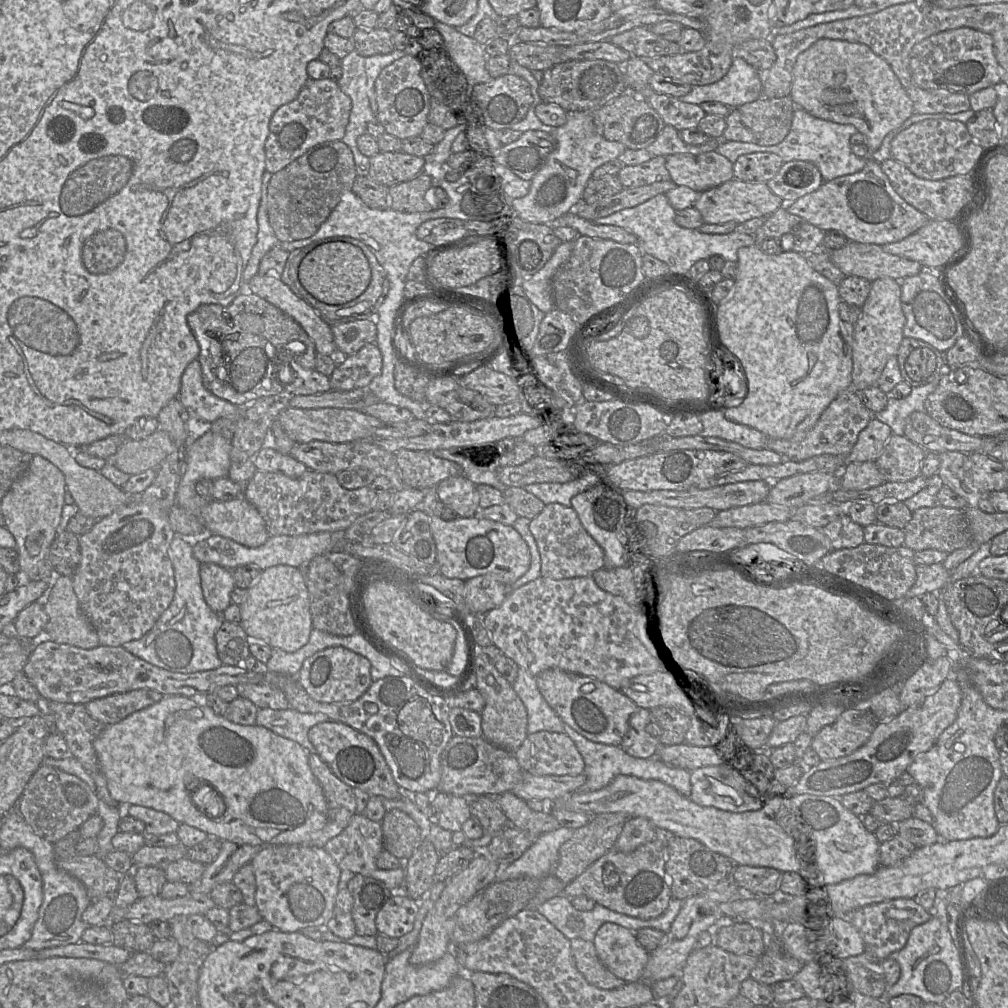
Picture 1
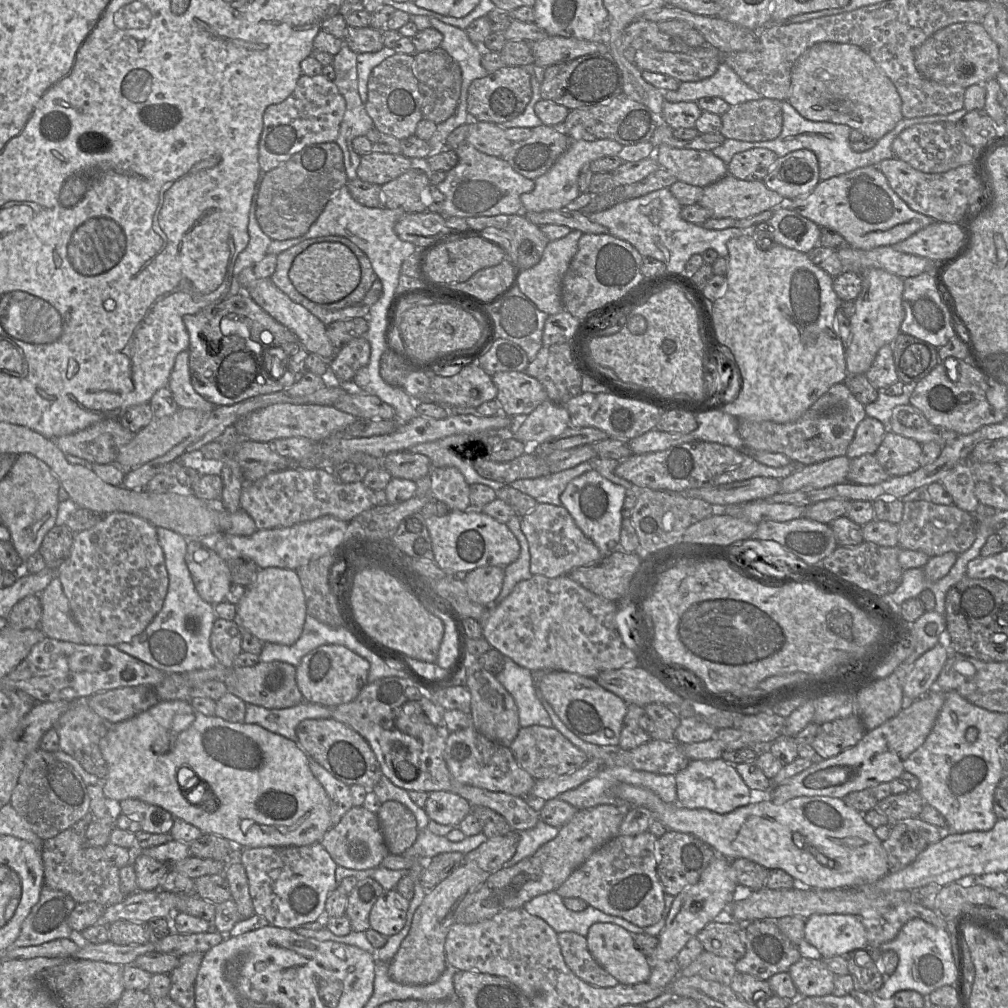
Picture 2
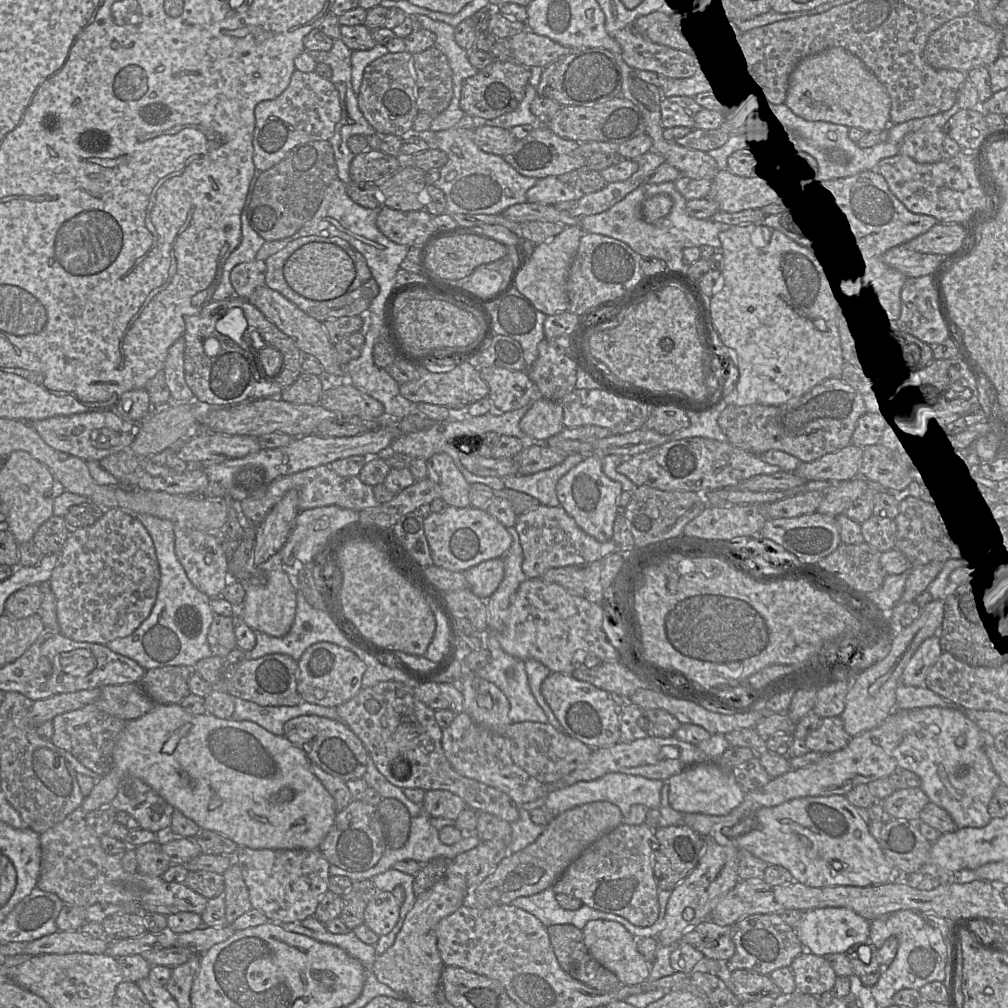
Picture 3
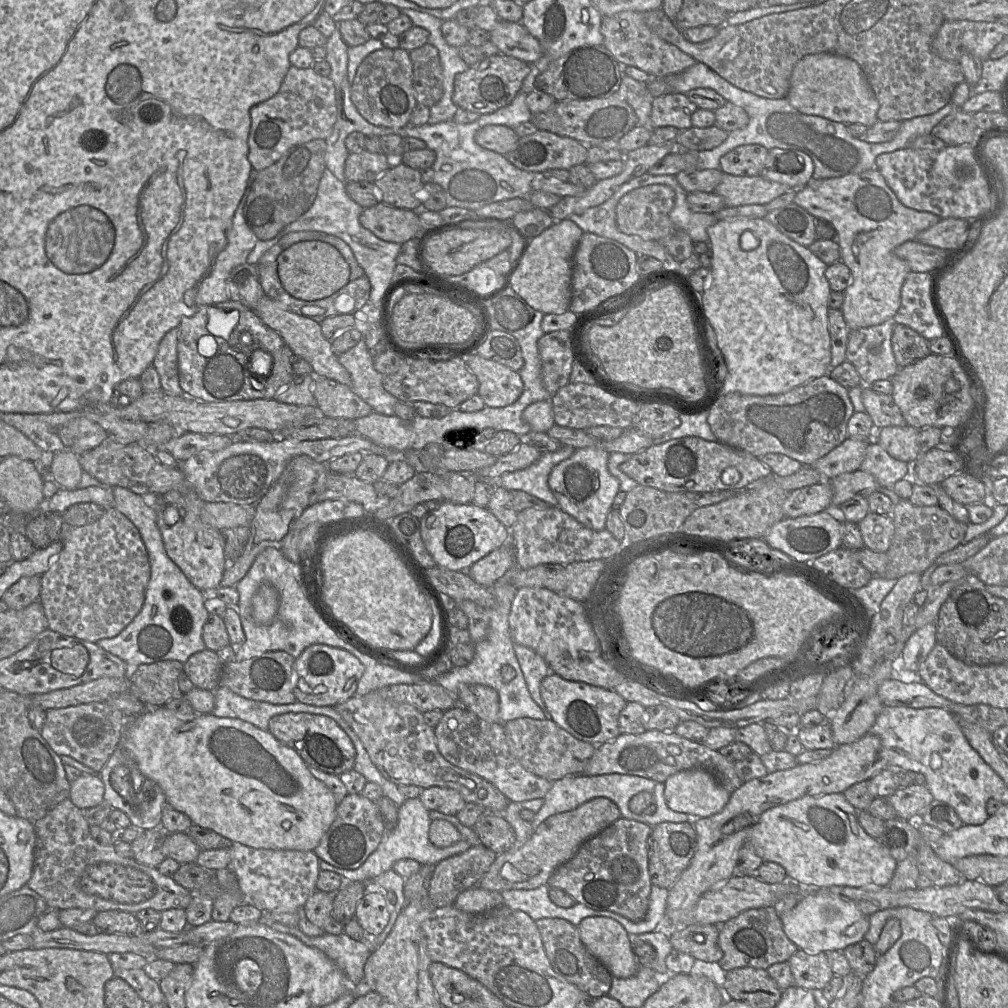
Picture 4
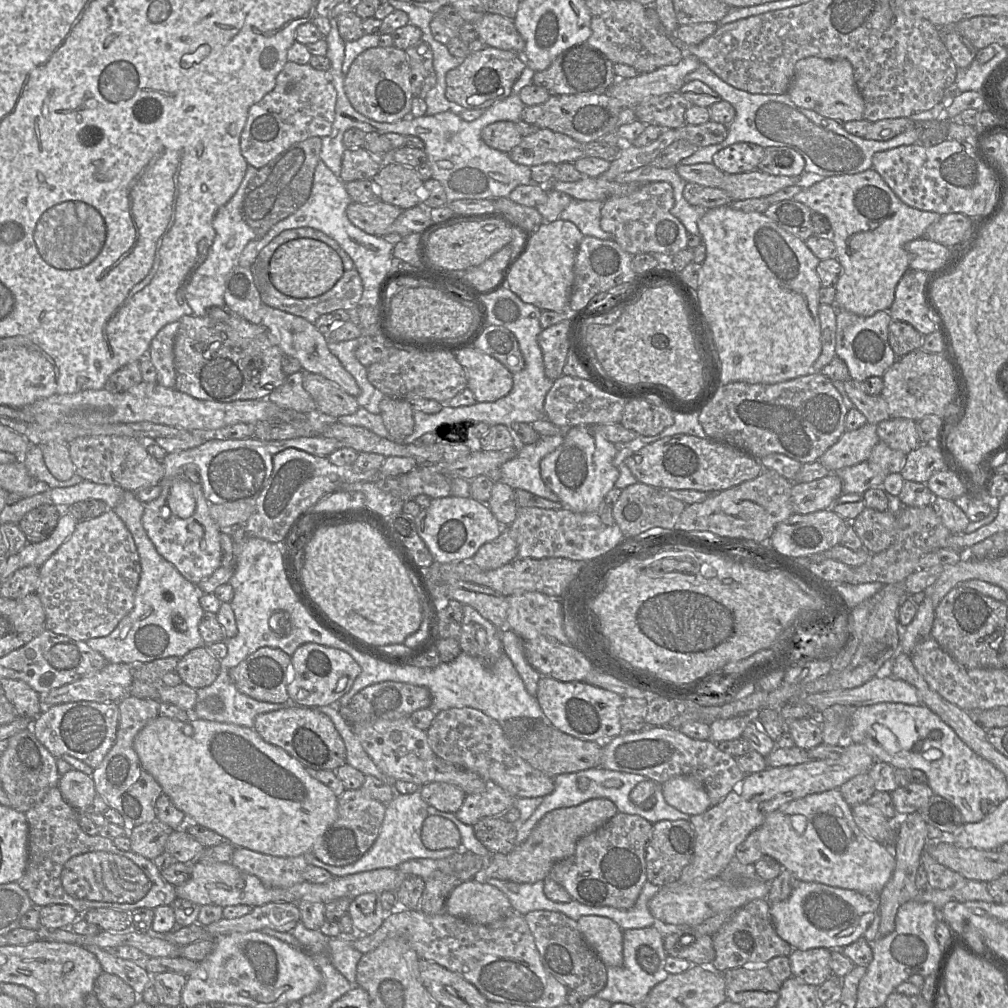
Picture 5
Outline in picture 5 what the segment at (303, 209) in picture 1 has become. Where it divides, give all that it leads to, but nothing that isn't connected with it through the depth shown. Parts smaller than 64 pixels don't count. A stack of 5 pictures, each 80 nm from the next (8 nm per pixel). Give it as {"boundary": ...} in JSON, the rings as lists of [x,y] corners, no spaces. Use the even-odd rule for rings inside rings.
{"boundary":[[[318,136],[297,142],[259,168],[250,180],[242,201],[242,214],[257,238],[275,224],[298,211],[309,199],[313,176],[321,160],[322,139]]]}

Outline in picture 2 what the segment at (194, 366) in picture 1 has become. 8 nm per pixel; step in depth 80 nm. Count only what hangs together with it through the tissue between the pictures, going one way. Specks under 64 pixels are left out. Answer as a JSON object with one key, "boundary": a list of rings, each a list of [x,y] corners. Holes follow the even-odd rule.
{"boundary":[[[184,350],[177,355],[170,374],[169,387],[180,408],[210,413],[216,407],[199,395],[191,384],[188,350]]]}

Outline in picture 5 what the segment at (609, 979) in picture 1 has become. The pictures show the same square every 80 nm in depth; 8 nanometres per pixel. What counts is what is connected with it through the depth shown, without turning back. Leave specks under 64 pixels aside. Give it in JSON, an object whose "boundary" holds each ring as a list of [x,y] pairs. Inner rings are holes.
{"boundary":[[[548,910],[528,912],[524,915],[524,919],[534,937],[543,967],[568,990],[592,997],[605,987],[607,967],[587,944],[575,920],[563,913]]]}

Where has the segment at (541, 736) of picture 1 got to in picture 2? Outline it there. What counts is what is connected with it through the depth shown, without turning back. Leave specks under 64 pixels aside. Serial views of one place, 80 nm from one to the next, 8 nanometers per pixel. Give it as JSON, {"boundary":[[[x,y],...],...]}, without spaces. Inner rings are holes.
{"boundary":[[[539,725],[521,727],[509,749],[519,766],[535,780],[570,773],[584,765],[588,760],[584,752],[573,745],[554,727]]]}

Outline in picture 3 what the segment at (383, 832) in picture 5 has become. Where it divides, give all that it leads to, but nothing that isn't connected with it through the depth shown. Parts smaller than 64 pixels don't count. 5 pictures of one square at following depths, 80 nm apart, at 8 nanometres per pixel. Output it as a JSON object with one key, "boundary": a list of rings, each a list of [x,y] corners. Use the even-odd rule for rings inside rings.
{"boundary":[[[422,809],[418,816],[411,819],[410,832],[406,844],[399,849],[392,849],[387,847],[380,860],[372,868],[360,872],[350,872],[331,864],[329,867],[330,876],[344,876],[350,878],[353,882],[361,880],[372,880],[374,876],[392,869],[393,865],[399,861],[414,860],[417,861],[420,865],[423,865],[438,857],[454,859],[459,854],[473,849],[481,843],[477,835],[473,833],[464,835],[459,842],[453,845],[445,845],[440,841],[438,830],[436,830],[430,823],[430,819],[431,816]]]}

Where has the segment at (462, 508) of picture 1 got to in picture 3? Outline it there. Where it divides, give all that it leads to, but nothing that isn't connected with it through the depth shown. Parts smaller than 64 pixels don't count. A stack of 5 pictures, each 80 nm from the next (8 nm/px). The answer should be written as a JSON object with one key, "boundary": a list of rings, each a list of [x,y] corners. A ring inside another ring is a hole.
{"boundary":[[[433,455],[426,461],[428,478],[439,488],[440,498],[448,506],[466,508],[470,505],[470,484],[465,480],[450,456]]]}

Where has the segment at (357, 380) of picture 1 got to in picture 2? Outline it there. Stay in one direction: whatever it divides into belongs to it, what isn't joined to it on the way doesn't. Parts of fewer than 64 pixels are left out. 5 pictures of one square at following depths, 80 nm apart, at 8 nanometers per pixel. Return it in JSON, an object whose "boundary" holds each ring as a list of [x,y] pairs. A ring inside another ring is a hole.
{"boundary":[[[365,337],[355,338],[337,349],[334,357],[328,361],[331,370],[331,381],[328,382],[328,386],[351,385],[357,371],[368,364],[370,352],[371,347]]]}

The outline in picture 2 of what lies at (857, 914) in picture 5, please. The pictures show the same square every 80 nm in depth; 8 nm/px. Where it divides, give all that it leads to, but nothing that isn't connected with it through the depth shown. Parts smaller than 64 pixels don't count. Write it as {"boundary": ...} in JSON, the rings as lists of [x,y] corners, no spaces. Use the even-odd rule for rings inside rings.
{"boundary":[[[814,914],[805,921],[805,941],[815,947],[822,958],[844,956],[868,946],[867,936],[861,920],[850,914]]]}

